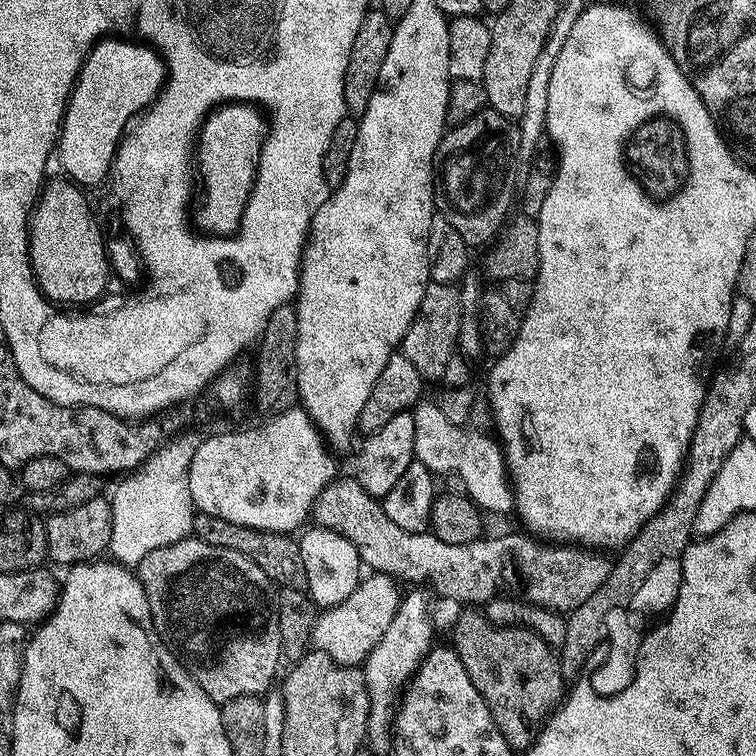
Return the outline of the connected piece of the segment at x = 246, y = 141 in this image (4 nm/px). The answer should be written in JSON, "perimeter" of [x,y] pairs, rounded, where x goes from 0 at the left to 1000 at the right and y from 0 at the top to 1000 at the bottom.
{"perimeter":[[[303,135],[275,149],[265,167],[257,192],[257,217],[262,224],[262,243],[270,247],[265,276],[258,276],[257,296],[276,312],[304,312],[316,303],[333,247],[339,245],[339,226],[344,218],[344,200],[352,179],[352,159],[337,142],[323,135]]]}

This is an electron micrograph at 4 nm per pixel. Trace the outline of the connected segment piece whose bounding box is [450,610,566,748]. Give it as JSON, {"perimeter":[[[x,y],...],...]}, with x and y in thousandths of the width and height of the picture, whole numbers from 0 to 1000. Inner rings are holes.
{"perimeter":[[[635,807],[610,810],[614,811],[604,817],[603,827],[598,831],[597,856],[602,857],[606,870],[611,870],[611,881],[616,881],[616,892],[622,892],[627,913],[638,918],[655,960],[669,976],[673,988],[697,988],[706,974],[706,963],[702,963],[706,952],[710,947],[721,948],[745,925],[749,897],[742,886],[739,866],[728,852],[698,831],[655,825],[640,816]]]}

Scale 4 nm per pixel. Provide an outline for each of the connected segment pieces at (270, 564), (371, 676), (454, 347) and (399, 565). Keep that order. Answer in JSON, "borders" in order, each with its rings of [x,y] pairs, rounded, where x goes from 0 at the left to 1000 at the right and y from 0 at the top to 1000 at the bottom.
{"borders":[[[[261,676],[254,684],[253,708],[258,713],[274,717],[276,722],[311,728],[315,733],[320,733],[320,738],[331,738],[360,766],[361,774],[372,779],[406,779],[405,749],[399,749],[397,721],[385,708],[374,704],[343,704],[331,696],[315,696],[315,690],[299,690],[299,685],[283,685],[267,676]]],[[[536,782],[526,802],[526,812],[521,812],[511,839],[505,839],[500,854],[495,854],[495,860],[479,880],[481,899],[487,905],[487,922],[492,930],[492,942],[487,947],[488,959],[497,962],[499,958],[508,963],[513,958],[515,962],[516,943],[525,930],[526,914],[550,888],[550,882],[561,873],[562,864],[573,852],[571,804],[566,800],[565,786]]],[[[567,374],[563,389],[558,389],[553,415],[534,443],[532,468],[563,505],[586,504],[590,479],[595,479],[595,474],[606,466],[611,417],[608,418],[608,392],[603,385],[597,376]]],[[[447,632],[442,635],[422,660],[418,661],[415,673],[415,688],[422,697],[435,698],[447,706],[458,717],[463,717],[474,728],[478,747],[492,757],[504,757],[522,765],[525,769],[534,767],[566,767],[571,762],[571,772],[593,794],[604,794],[608,802],[639,802],[657,787],[661,767],[677,767],[684,762],[688,772],[694,778],[697,792],[705,799],[718,804],[734,804],[742,812],[750,812],[757,806],[770,802],[796,770],[807,759],[811,749],[808,739],[803,741],[798,729],[783,722],[769,722],[762,717],[721,717],[704,706],[694,706],[692,702],[677,704],[673,709],[656,709],[652,714],[636,712],[620,720],[597,720],[585,717],[570,702],[538,704],[532,696],[516,690],[511,685],[511,675],[507,665],[499,657],[492,656],[470,632]]]]}

